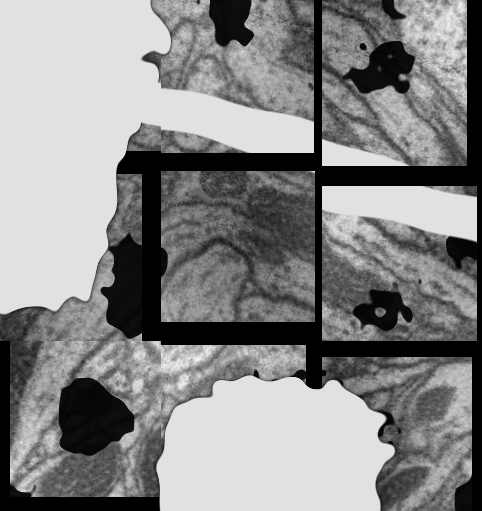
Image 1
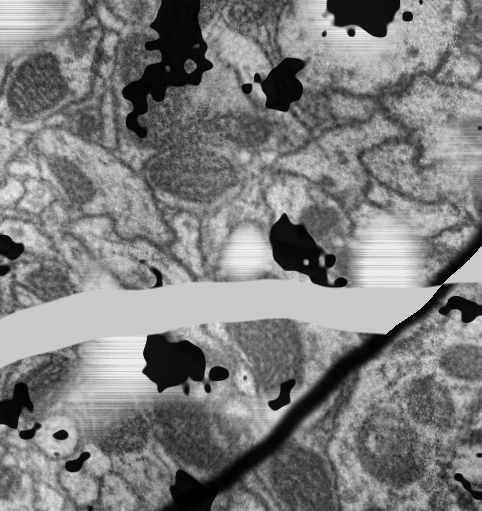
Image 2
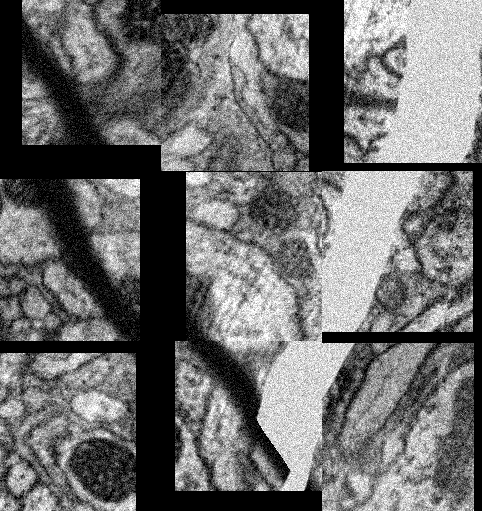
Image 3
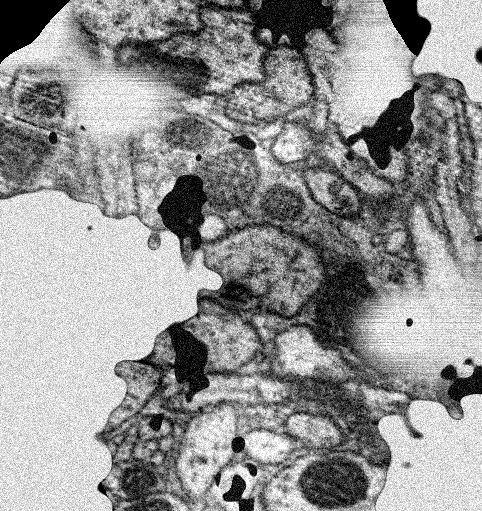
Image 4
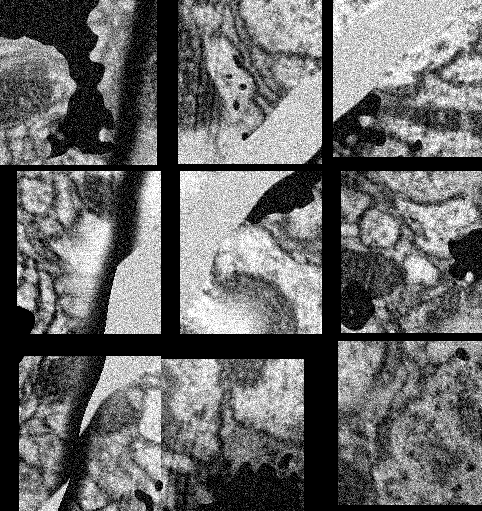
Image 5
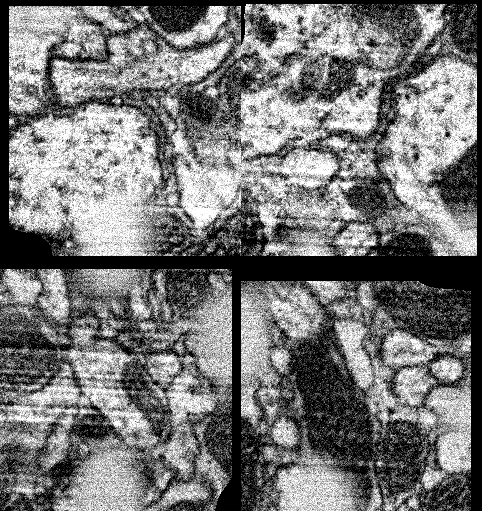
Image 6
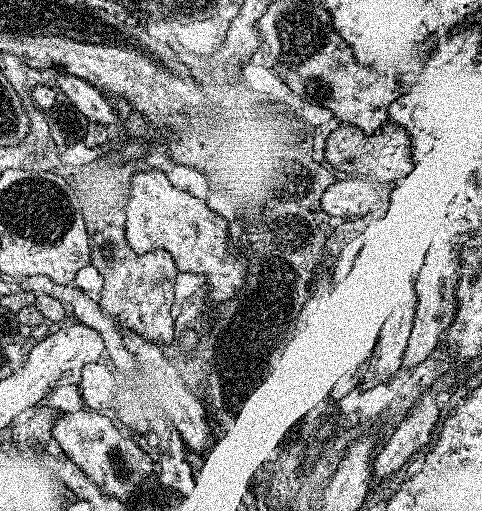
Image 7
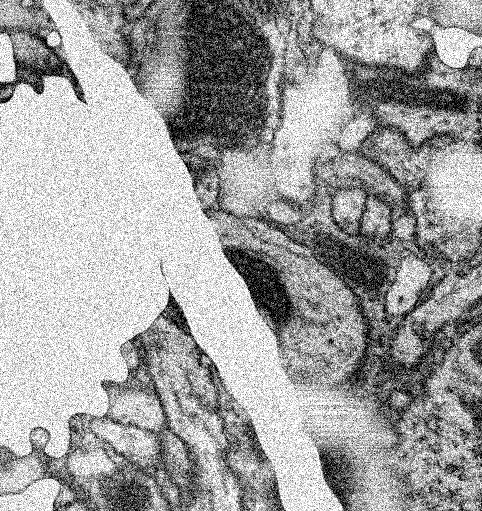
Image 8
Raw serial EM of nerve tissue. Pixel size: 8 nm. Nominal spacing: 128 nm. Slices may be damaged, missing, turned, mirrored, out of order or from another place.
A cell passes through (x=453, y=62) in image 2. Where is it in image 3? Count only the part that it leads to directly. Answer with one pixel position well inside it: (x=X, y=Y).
(x=400, y=61)

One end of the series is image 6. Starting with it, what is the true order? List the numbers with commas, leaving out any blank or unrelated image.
6, 2, 5, 8, 3, 4, 7, 1

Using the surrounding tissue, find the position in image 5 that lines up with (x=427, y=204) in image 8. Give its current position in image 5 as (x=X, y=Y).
(x=428, y=216)

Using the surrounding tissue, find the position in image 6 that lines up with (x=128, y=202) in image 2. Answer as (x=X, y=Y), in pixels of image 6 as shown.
(x=89, y=344)

